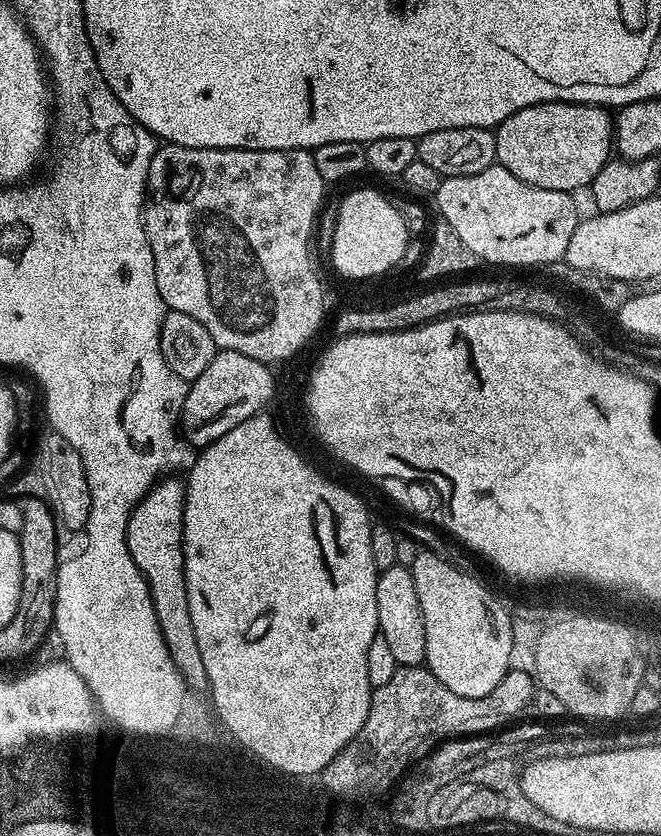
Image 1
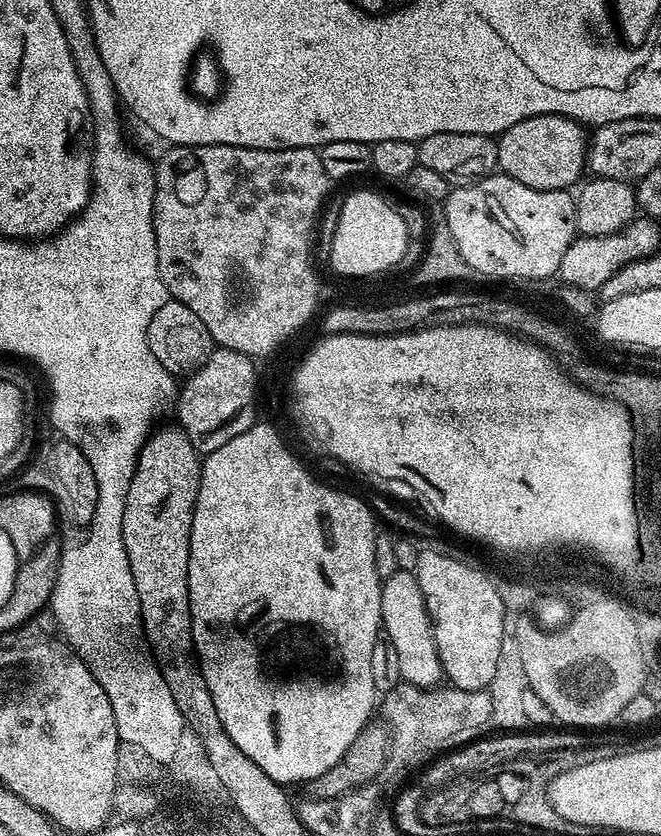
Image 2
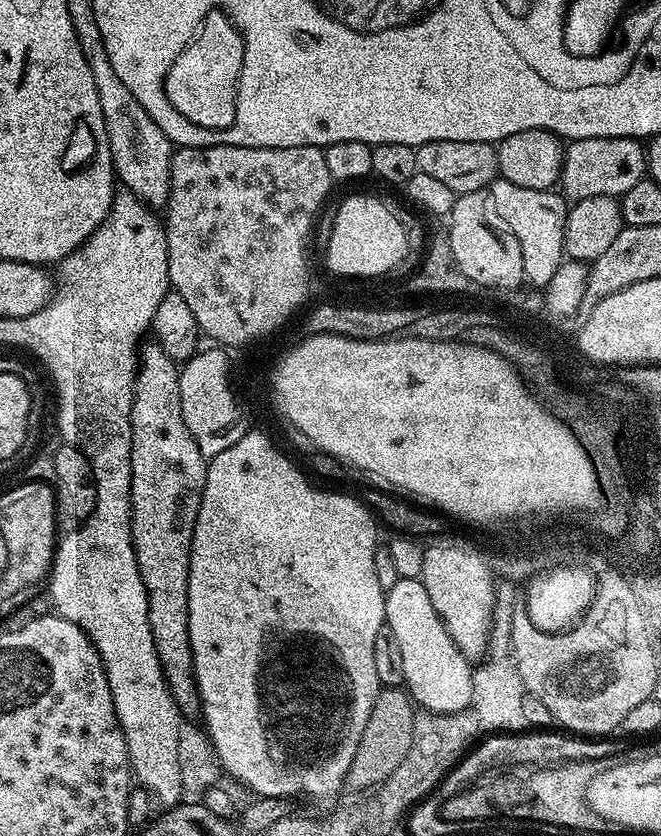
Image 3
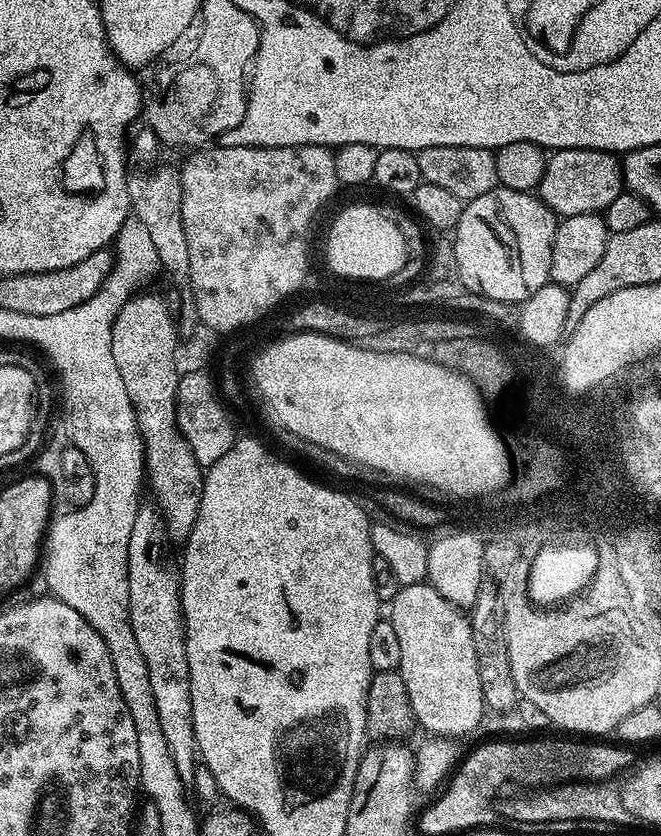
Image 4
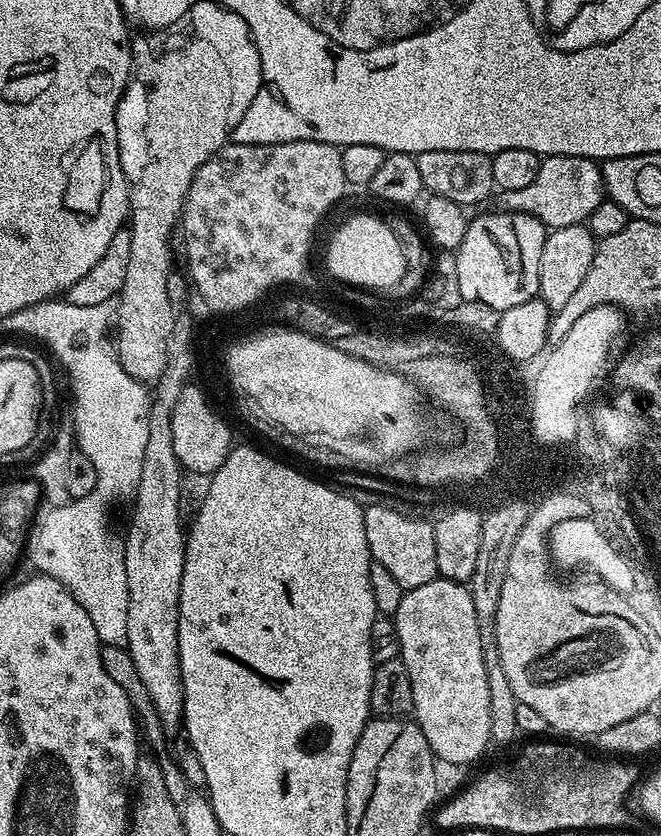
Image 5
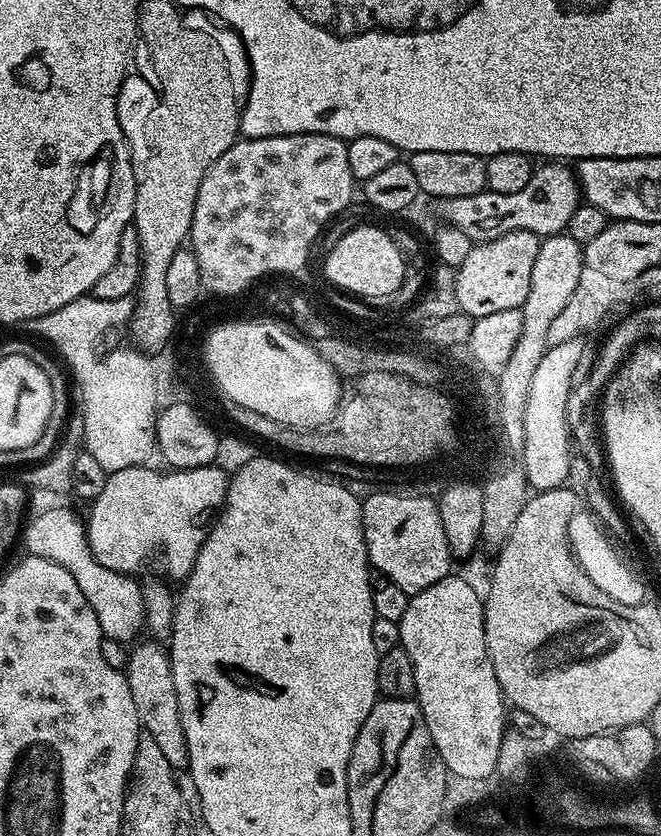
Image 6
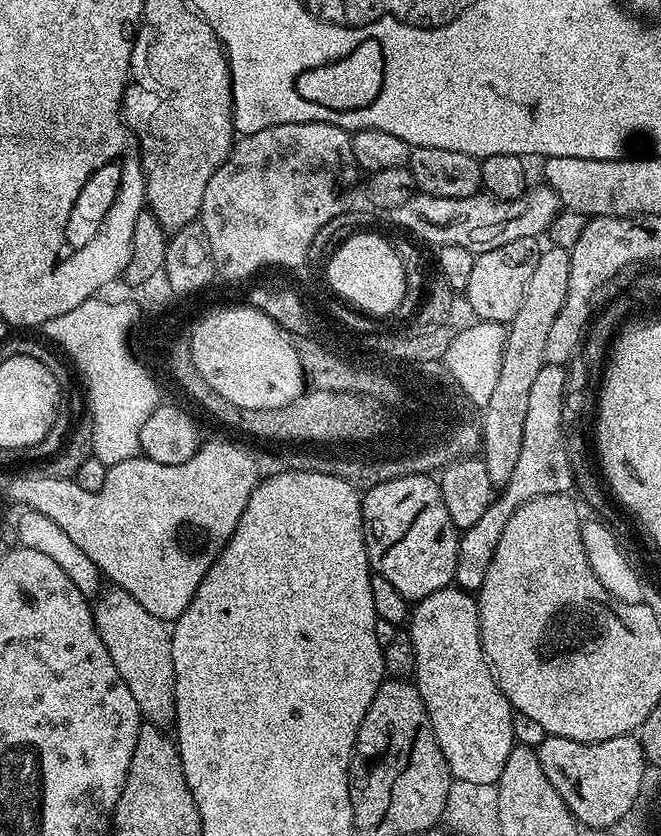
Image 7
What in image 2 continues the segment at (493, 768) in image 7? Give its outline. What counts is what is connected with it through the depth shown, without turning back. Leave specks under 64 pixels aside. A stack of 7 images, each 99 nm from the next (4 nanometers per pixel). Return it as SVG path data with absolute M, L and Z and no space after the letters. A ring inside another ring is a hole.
M396 571L383 577L380 593L382 610L380 623L383 635L398 653L398 670L401 681L414 687L435 689L444 676L444 667L438 658L438 646L432 633L432 619L428 617L428 607L424 604L422 590L416 581L415 572Z

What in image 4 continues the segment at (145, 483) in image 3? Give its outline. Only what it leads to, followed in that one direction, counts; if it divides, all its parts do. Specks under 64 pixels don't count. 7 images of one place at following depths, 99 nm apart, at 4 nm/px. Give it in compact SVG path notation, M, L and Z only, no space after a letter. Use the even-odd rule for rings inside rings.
M148 291L133 296L118 310L112 323L112 353L114 366L122 374L122 386L126 386L126 394L136 411L136 429L144 443L147 487L152 487L167 539L183 542L198 518L205 469L194 458L176 421L176 391L181 377L175 368L178 324L167 302Z

